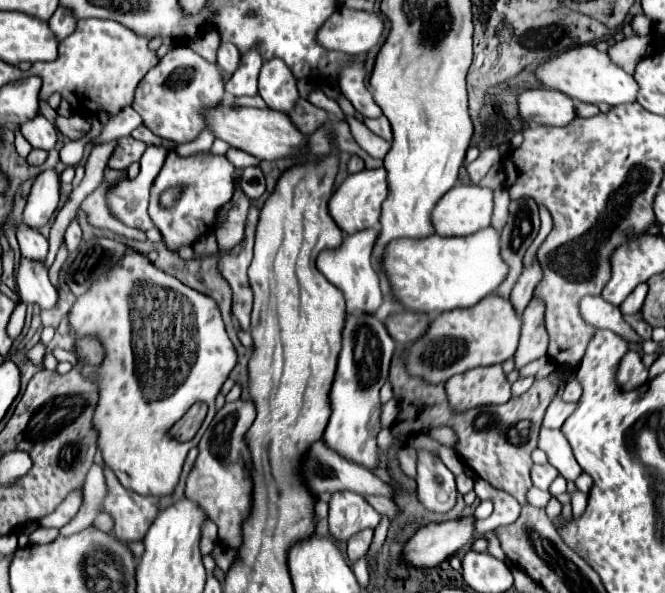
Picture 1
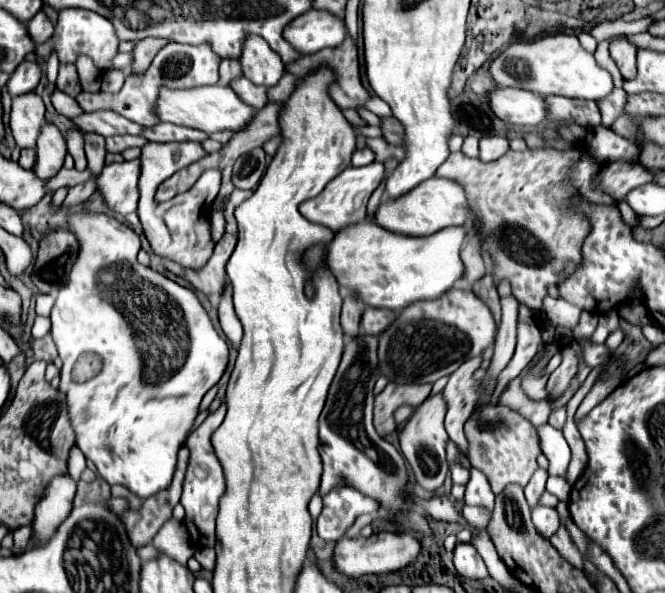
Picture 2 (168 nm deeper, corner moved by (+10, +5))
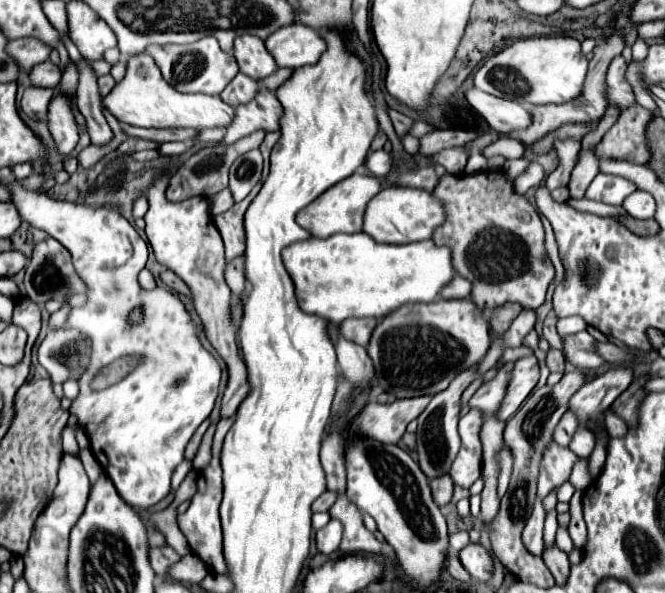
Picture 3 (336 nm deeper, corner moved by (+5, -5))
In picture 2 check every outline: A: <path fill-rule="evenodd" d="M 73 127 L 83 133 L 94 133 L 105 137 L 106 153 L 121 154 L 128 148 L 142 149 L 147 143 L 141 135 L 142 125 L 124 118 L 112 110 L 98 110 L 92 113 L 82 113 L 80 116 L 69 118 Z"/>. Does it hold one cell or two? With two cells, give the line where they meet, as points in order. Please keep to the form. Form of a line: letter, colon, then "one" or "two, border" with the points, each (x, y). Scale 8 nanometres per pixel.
A: two, border (140, 135), (115, 134), (105, 137)

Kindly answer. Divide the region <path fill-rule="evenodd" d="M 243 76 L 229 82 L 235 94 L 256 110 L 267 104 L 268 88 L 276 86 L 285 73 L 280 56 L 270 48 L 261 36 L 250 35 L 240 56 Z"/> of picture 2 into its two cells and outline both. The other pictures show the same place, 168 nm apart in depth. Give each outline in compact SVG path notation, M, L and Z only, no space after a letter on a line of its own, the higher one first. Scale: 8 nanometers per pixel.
M258 35L246 37L239 61L246 79L267 89L276 86L285 73L280 56Z
M244 75L234 78L234 80L229 82L229 88L232 88L239 98L246 102L246 104L250 104L256 110L262 109L269 102L266 97L267 88L253 84Z

